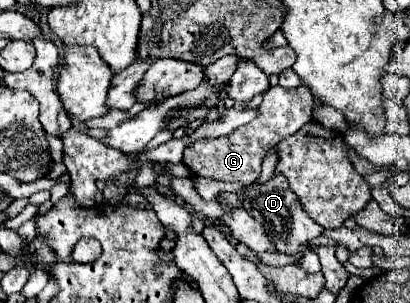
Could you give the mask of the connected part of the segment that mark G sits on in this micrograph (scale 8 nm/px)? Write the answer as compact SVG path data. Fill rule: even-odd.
M274 86L264 94L264 100L258 108L258 116L252 122L220 138L198 138L190 142L184 148L182 162L196 176L214 178L222 182L238 182L242 186L254 184L262 172L260 166L262 166L264 154L284 138L298 132L304 124L308 124L312 120L312 110L314 110L314 96L306 86L300 86L296 90Z

